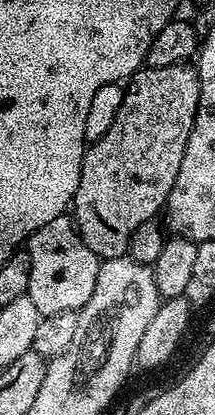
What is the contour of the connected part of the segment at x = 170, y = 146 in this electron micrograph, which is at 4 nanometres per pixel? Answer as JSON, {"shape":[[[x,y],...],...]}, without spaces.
{"shape":[[[187,63],[164,67],[144,66],[131,76],[126,87],[127,92],[107,132],[83,152],[81,181],[73,200],[73,218],[79,236],[100,260],[124,258],[130,252],[131,238],[139,226],[152,222],[155,214],[164,210],[169,193],[177,181],[181,157],[185,157],[185,145],[189,145],[189,133],[193,133],[199,108],[199,73]]]}

